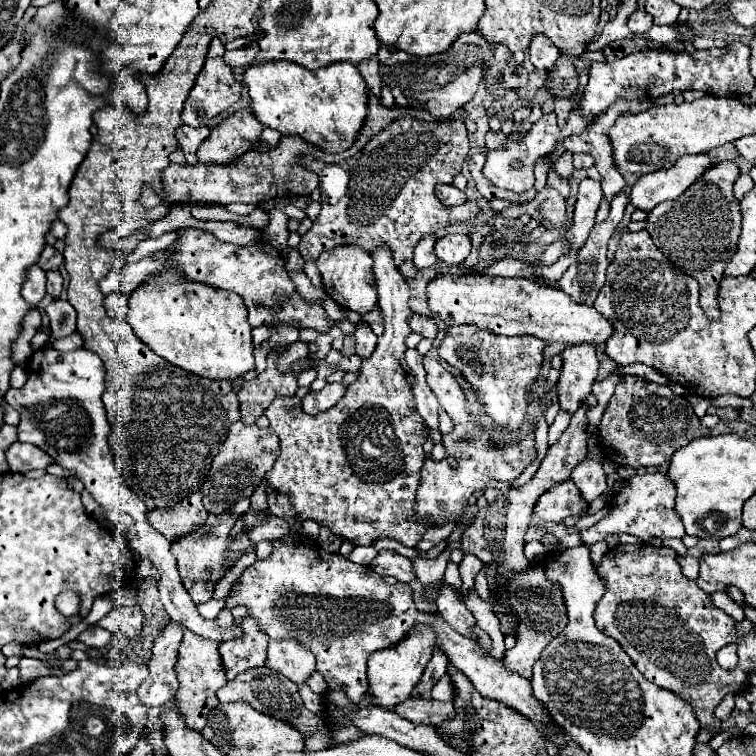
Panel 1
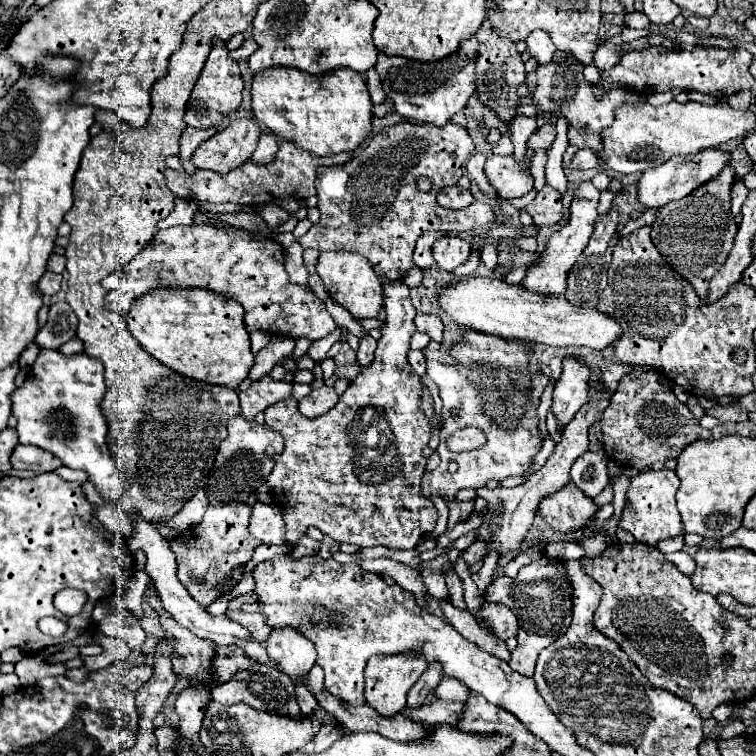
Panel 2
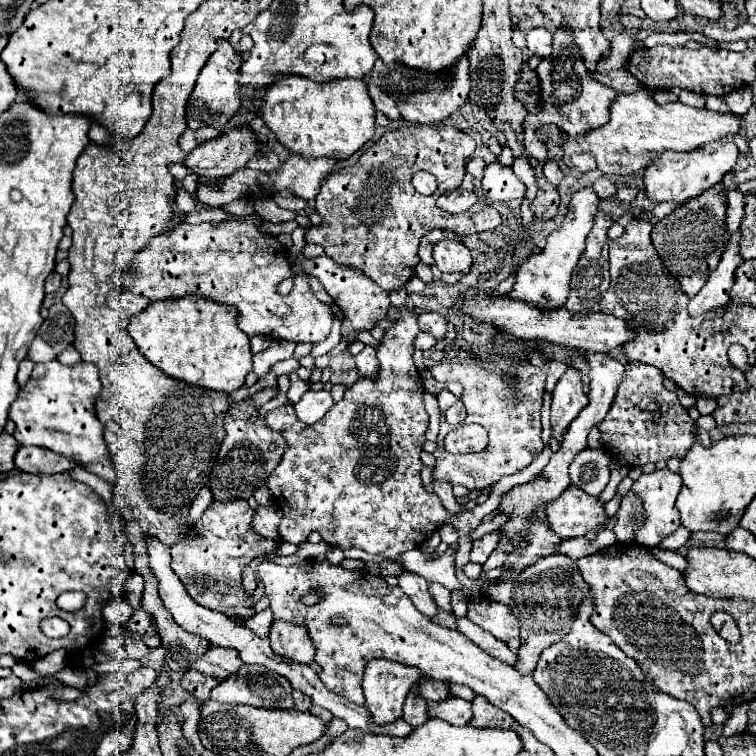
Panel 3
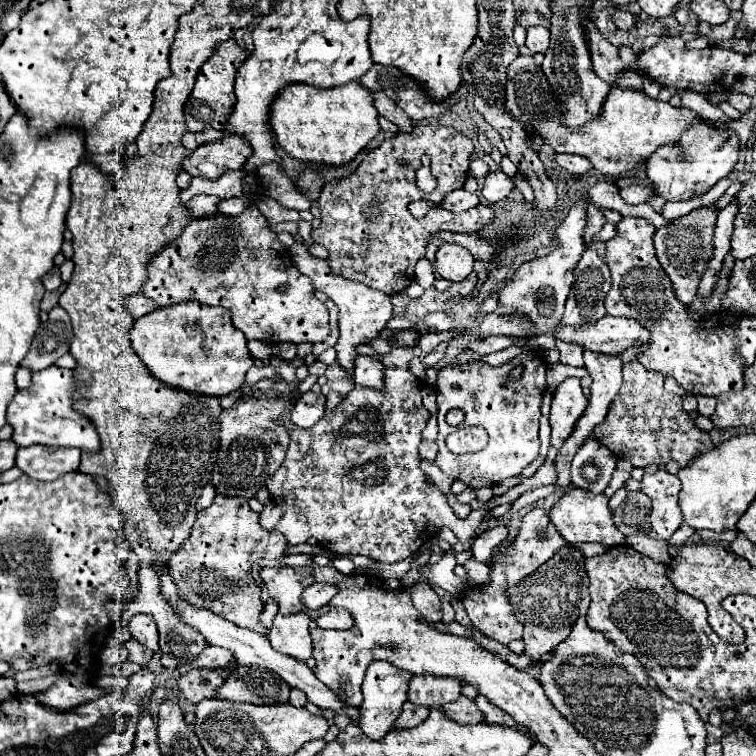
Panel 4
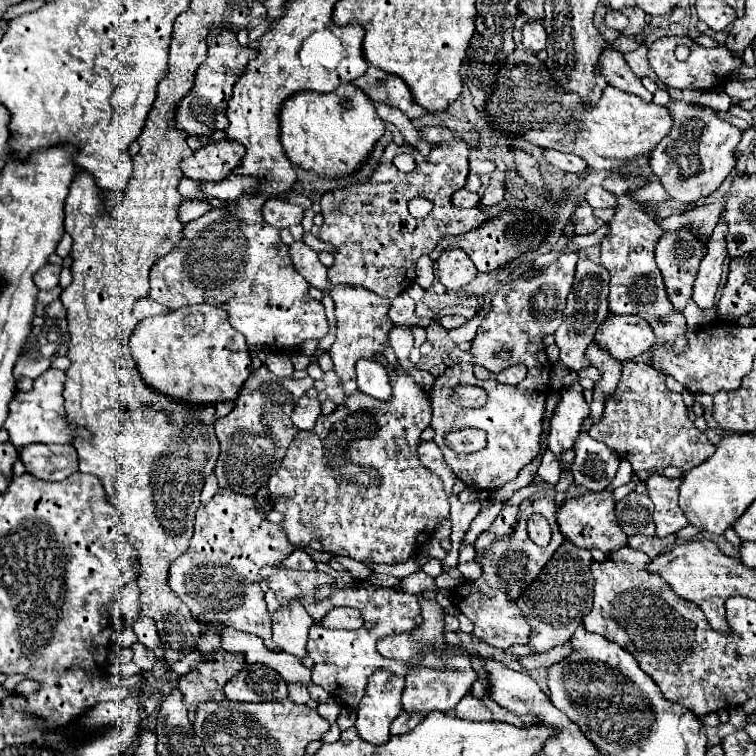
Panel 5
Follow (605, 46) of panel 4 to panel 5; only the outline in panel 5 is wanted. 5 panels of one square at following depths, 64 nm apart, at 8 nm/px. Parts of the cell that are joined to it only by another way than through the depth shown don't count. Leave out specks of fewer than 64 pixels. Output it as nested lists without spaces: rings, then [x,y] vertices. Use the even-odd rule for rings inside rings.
[[[608,48],[608,52],[604,52],[604,56],[600,56],[600,66],[602,66],[604,78],[608,80],[608,84],[612,84],[624,92],[630,92],[630,94],[642,98],[644,102],[652,102],[652,94],[642,86],[640,78],[630,70],[630,66],[626,64],[624,56],[618,50]]]

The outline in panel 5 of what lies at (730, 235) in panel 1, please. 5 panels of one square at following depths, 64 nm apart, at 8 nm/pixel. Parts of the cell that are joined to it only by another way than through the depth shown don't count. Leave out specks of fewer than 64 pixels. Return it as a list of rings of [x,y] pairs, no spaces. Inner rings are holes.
[[[690,230],[666,232],[656,244],[656,266],[660,268],[660,274],[664,278],[664,286],[668,292],[668,300],[672,302],[676,312],[682,312],[686,302],[692,298],[692,284],[696,280],[698,264],[704,254],[706,254],[704,244],[700,244]]]

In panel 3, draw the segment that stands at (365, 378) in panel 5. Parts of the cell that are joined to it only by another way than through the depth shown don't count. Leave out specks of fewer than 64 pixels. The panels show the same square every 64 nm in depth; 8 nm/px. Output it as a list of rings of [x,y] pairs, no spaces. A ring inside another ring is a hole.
[[[366,346],[358,356],[356,356],[356,370],[360,378],[376,378],[378,374],[378,360],[376,360],[376,350],[372,346]]]

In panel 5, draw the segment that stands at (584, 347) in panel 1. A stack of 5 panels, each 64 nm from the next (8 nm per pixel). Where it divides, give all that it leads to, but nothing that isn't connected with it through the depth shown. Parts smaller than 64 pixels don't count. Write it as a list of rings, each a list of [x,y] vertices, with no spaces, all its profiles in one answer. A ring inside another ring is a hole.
[[[572,384],[562,392],[562,400],[556,406],[556,412],[550,420],[550,434],[548,434],[548,450],[560,456],[566,450],[574,448],[574,442],[582,430],[582,422],[588,416],[590,408],[582,396],[582,386]]]

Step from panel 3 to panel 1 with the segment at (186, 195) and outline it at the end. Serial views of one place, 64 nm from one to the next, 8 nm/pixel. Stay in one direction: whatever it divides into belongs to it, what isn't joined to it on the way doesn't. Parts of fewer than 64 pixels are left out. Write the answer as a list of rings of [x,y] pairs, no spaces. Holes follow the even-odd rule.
[[[176,204],[170,208],[168,216],[164,220],[156,220],[156,224],[152,224],[148,230],[148,238],[150,236],[160,236],[164,232],[170,232],[170,230],[178,230],[178,228],[188,228],[188,226],[194,226],[198,220],[192,218],[190,214],[190,204]]]

